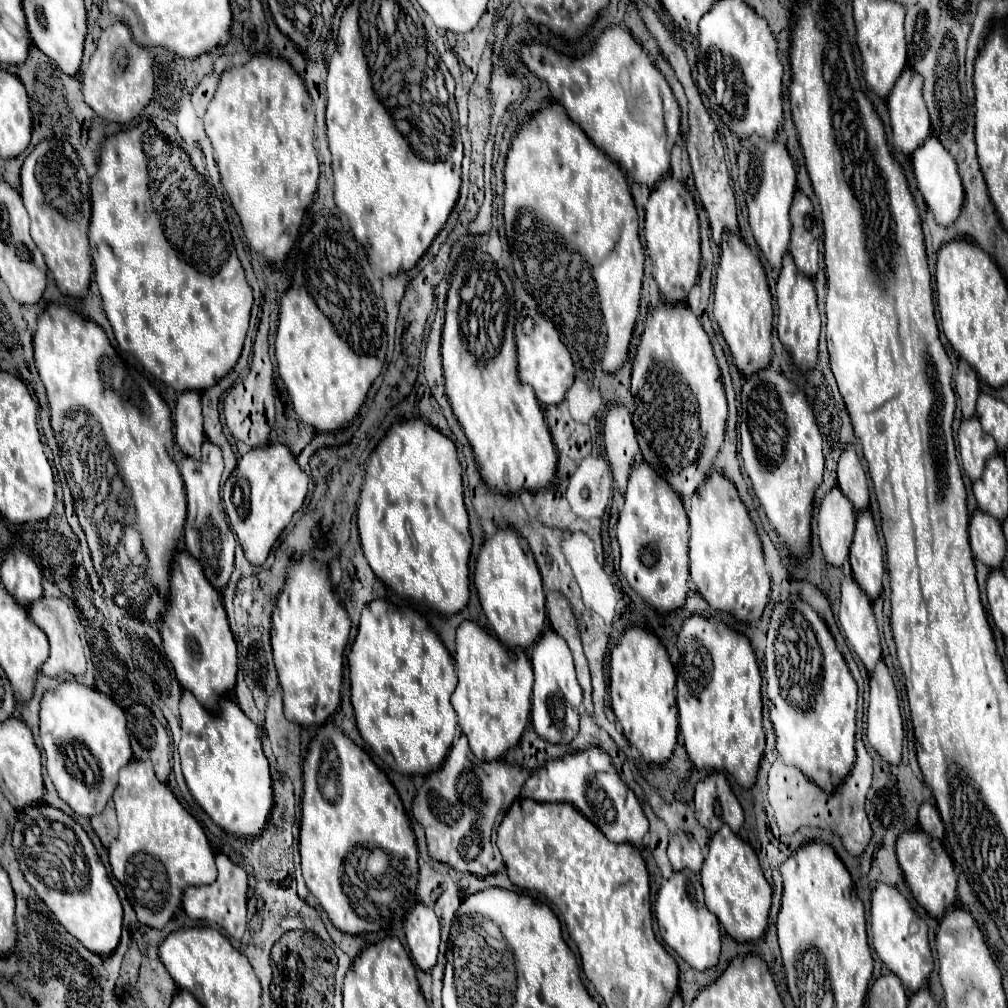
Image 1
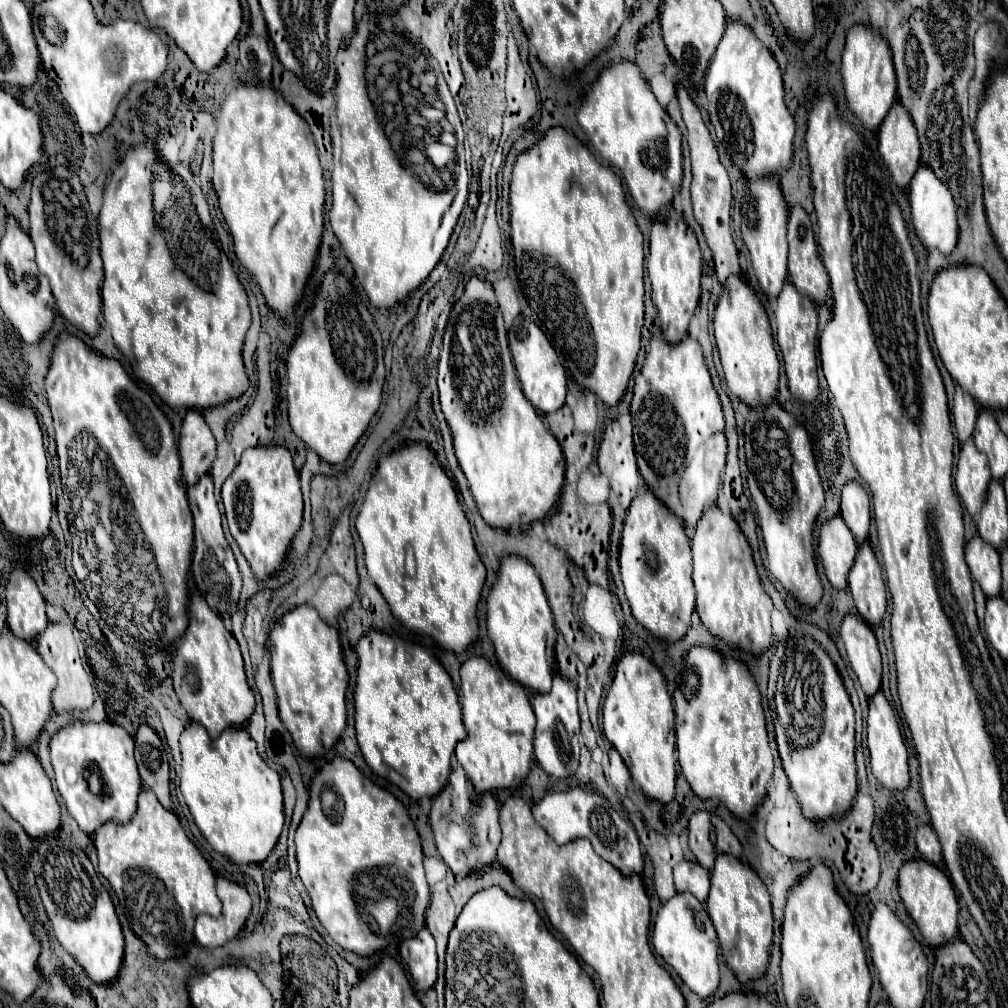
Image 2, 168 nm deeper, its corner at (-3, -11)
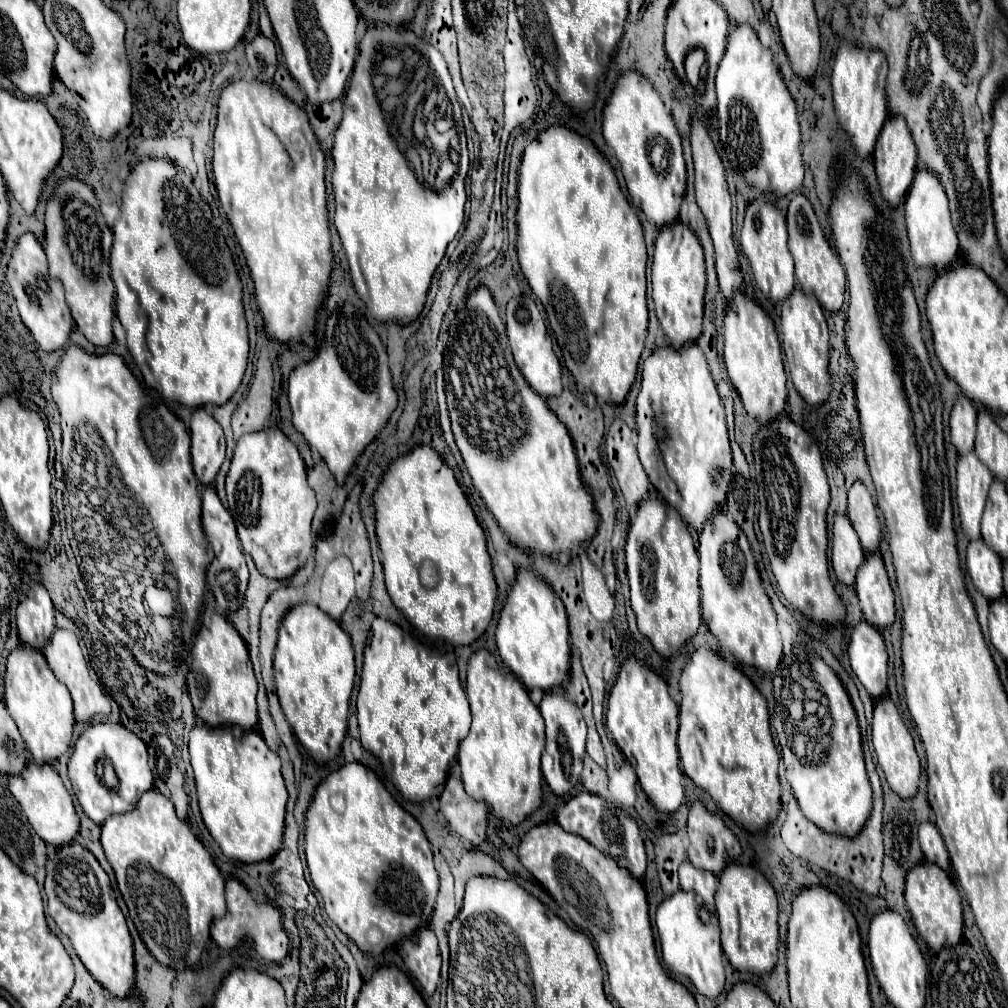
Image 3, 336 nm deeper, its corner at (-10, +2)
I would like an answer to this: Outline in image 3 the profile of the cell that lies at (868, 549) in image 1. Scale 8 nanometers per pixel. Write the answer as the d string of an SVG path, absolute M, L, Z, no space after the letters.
M869 554L859 572L855 590L861 602L863 616L869 624L883 630L885 626L893 624L895 620L895 598L889 584L889 576L881 554Z

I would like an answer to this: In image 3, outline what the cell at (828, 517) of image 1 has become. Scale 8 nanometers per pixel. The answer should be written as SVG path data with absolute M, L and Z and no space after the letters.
M845 514L835 516L833 524L833 546L831 546L831 564L837 574L837 580L851 586L855 582L857 568L861 566L865 554L853 524Z

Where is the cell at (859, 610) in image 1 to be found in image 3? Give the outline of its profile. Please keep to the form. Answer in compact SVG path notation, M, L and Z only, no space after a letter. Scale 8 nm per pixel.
M861 620L853 628L847 652L855 676L873 698L881 698L887 692L887 648L881 632Z

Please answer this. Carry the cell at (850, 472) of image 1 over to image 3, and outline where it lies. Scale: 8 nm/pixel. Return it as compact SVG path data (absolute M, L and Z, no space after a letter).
M853 482L849 488L847 516L865 548L865 552L877 552L881 540L881 524L877 518L875 502L863 482Z

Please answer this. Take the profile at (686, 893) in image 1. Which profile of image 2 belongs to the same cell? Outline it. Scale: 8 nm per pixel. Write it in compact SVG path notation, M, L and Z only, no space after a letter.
M676 893L674 899L662 903L656 915L652 931L654 951L670 965L676 975L700 997L710 997L720 983L718 971L718 939L710 919L704 913L704 905L690 893Z

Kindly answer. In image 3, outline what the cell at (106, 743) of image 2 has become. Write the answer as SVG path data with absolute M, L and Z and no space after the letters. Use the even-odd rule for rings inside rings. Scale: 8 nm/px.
M101 722L101 724L87 726L75 742L67 768L69 768L73 792L81 804L83 812L95 824L103 824L111 814L125 814L125 812L133 810L137 806L141 794L153 786L153 774L147 766L145 742L141 738L137 738L137 734L127 730L123 724L115 724L115 722ZM101 758L111 760L111 764L117 772L119 786L115 790L101 784L101 780L97 776L97 760L101 760Z

